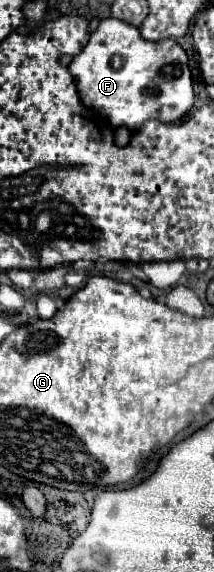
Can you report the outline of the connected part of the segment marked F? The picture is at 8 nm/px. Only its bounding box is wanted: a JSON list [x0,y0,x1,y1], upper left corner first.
[69,18,193,130]

